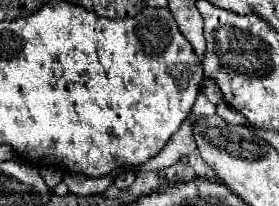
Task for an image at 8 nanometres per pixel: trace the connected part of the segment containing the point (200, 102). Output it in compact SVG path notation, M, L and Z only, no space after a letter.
M199 93L199 97L197 97L195 105L193 105L193 111L191 111L189 119L191 119L193 115L213 115L213 113L217 113L217 105L209 103L209 101L205 99L205 95L201 95L201 93Z

